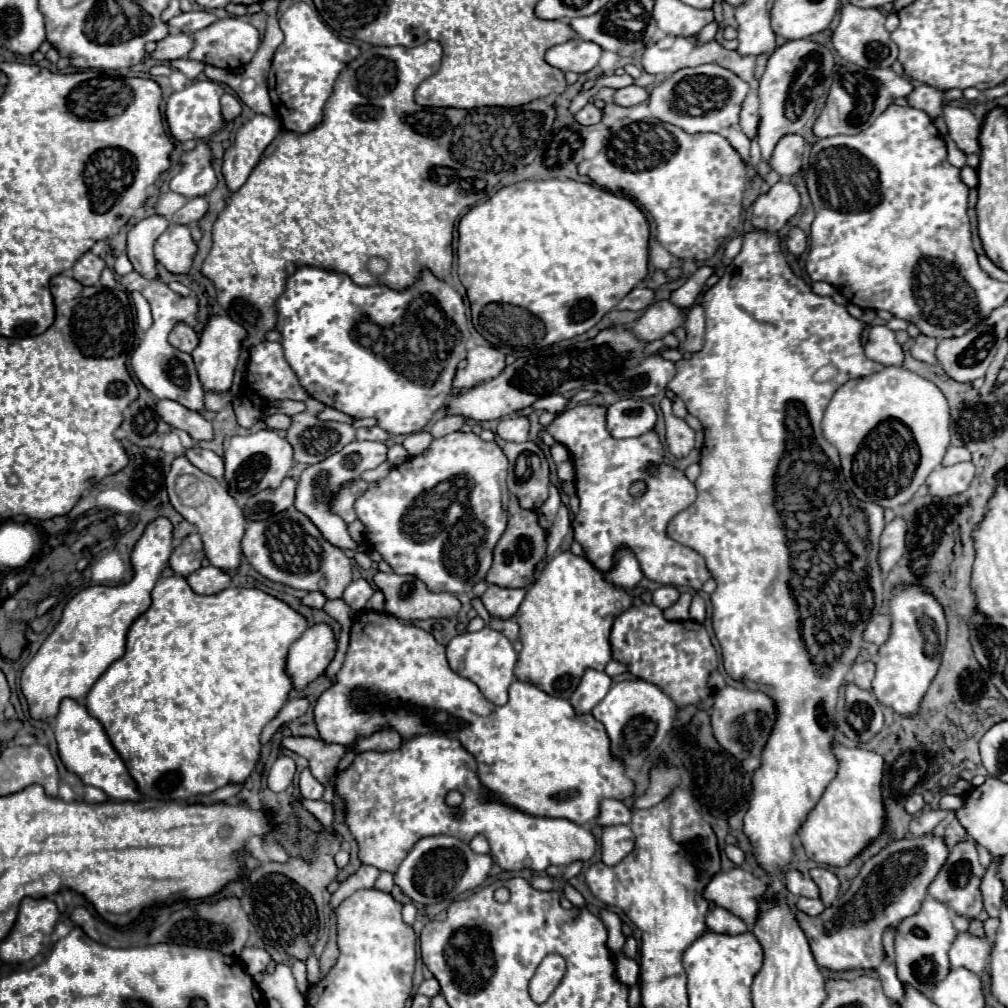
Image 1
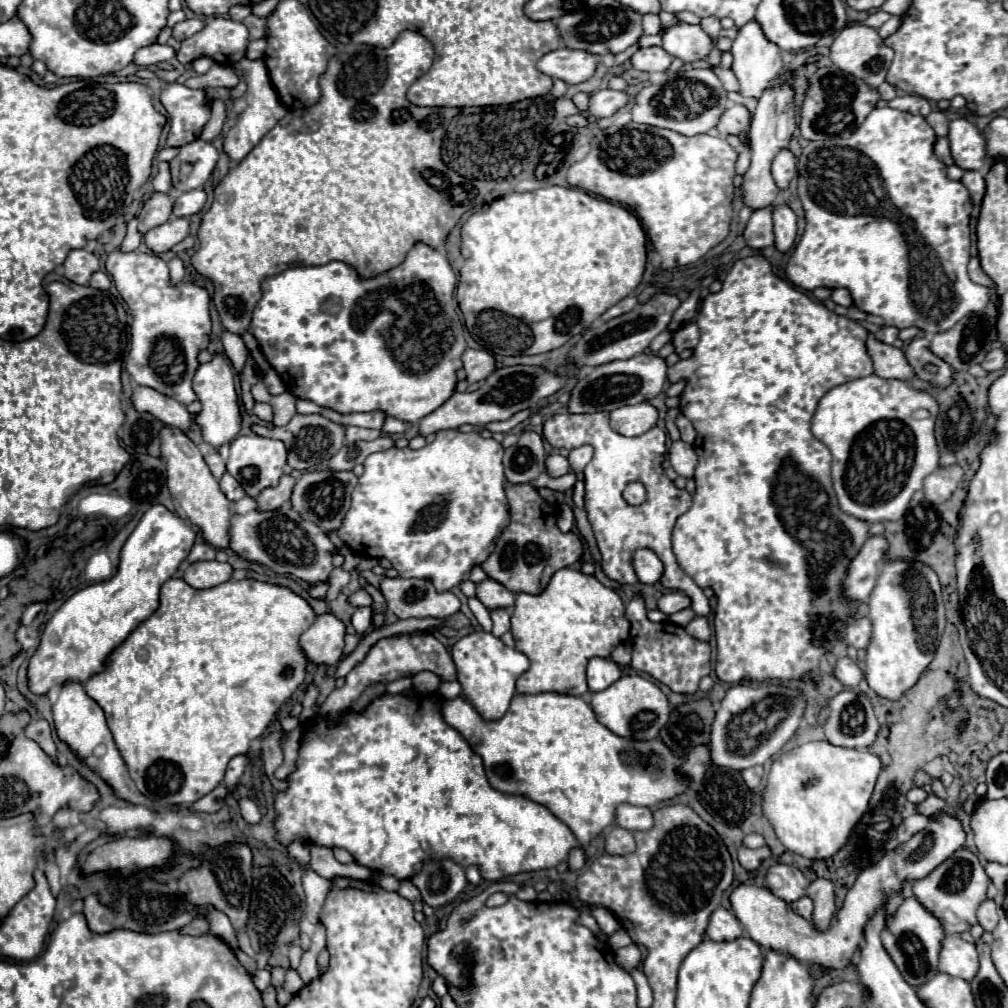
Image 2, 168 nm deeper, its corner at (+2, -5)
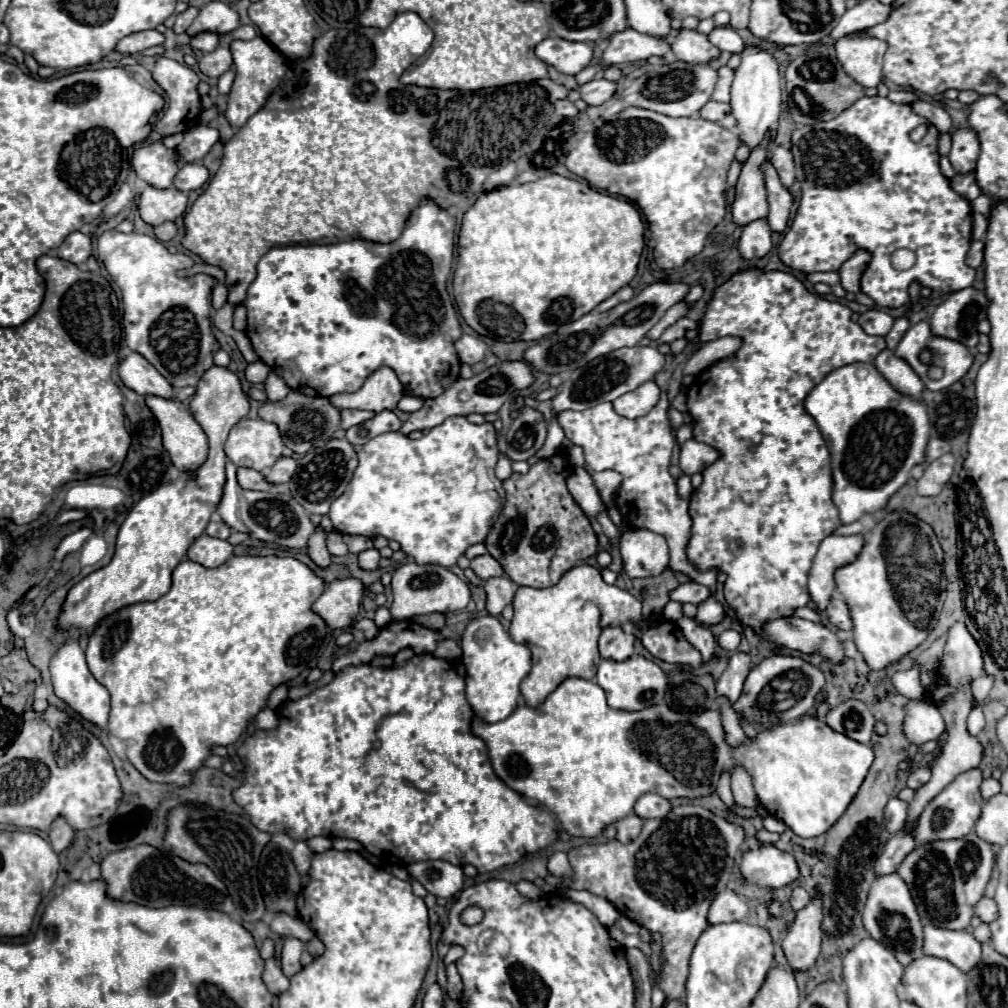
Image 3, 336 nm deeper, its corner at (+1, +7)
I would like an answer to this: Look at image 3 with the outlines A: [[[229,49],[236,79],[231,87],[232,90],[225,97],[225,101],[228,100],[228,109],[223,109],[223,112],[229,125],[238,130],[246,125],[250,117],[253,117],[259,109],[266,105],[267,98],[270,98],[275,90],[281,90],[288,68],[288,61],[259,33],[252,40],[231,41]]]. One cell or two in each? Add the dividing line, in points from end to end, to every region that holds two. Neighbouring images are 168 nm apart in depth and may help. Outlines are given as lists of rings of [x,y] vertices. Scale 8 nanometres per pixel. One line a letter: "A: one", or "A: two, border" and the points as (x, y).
A: one

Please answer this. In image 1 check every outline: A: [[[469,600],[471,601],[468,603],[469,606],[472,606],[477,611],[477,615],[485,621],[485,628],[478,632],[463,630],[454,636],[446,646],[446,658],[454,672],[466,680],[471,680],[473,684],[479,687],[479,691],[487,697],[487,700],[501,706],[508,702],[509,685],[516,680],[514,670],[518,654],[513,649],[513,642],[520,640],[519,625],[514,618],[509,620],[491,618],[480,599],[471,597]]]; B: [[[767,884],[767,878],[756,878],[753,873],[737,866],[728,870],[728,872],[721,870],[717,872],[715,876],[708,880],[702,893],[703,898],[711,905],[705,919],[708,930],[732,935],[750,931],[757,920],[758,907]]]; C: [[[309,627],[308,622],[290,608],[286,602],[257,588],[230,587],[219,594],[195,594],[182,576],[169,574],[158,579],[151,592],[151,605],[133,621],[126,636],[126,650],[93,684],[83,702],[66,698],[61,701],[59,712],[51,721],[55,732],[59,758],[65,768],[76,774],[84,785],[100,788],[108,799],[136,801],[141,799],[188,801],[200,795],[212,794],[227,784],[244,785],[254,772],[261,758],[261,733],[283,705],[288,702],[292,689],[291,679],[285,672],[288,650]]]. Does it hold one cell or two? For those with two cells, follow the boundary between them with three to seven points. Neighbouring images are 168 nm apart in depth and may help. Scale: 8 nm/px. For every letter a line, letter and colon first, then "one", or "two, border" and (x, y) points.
A: two, border (491, 618), (489, 624), (500, 631), (512, 643)
B: two, border (711, 906), (714, 904), (725, 907), (738, 915), (749, 929)
C: two, border (83, 702), (86, 711), (102, 726), (142, 798)

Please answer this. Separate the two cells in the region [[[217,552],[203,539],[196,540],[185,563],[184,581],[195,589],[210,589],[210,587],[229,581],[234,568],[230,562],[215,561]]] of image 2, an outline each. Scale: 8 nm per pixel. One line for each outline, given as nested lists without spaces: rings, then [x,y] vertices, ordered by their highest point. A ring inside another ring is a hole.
[[[203,539],[196,540],[195,544],[193,545],[191,552],[187,557],[187,562],[194,562],[194,561],[209,561],[215,559],[215,554],[218,551],[212,547],[211,544],[205,542]]]
[[[205,560],[185,563],[184,581],[195,589],[210,589],[210,587],[229,581],[234,568],[230,562]]]

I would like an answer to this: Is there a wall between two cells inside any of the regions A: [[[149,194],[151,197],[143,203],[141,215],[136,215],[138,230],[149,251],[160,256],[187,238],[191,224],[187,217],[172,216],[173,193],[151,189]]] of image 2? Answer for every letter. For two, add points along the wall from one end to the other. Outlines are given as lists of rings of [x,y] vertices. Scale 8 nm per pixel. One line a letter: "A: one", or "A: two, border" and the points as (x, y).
A: two, border (172, 216), (160, 224), (153, 225), (142, 234)

